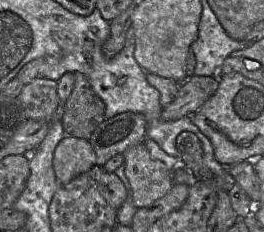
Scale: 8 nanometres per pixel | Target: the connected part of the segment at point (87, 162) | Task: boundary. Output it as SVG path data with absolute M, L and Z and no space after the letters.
M65 136L56 146L53 169L60 184L69 183L95 165L95 152L89 140Z

